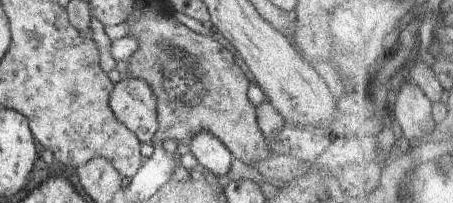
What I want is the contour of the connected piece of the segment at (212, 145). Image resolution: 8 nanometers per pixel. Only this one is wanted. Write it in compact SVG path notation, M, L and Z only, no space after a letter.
M200 130L188 142L194 157L201 168L208 168L218 178L226 177L234 161L231 150L208 130Z

